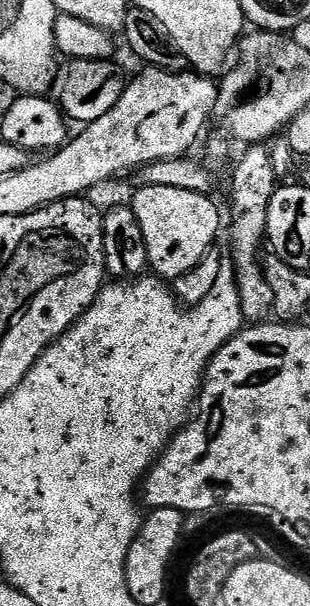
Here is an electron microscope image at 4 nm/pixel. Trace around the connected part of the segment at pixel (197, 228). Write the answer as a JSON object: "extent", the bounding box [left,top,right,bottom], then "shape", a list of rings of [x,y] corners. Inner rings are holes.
{"extent":[131,185,223,281],"shape":[[[151,185],[150,187],[138,186],[137,192],[133,195],[131,206],[135,217],[139,221],[139,229],[143,229],[143,241],[147,245],[147,257],[149,258],[149,267],[154,276],[160,277],[165,281],[172,281],[183,277],[209,251],[214,250],[217,234],[222,234],[223,223],[221,227],[221,211],[212,203],[209,195],[200,195],[197,191],[188,191],[187,189],[171,189],[167,185]]]}

